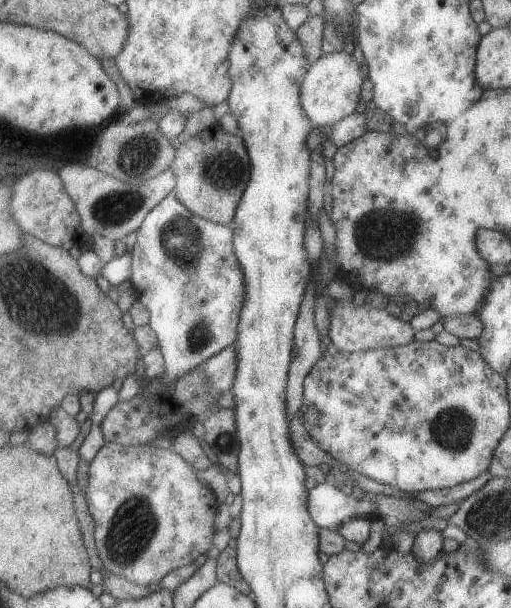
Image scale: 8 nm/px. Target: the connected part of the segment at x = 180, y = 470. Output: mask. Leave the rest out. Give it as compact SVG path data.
M106 442L92 460L86 496L96 519L96 541L106 569L138 585L160 584L171 571L189 566L214 547L216 493L196 477L194 466L176 450Z

